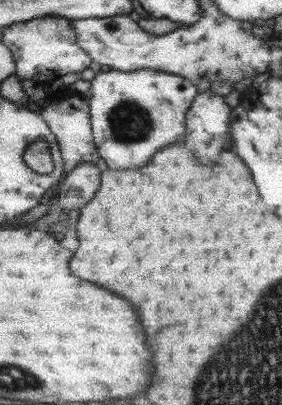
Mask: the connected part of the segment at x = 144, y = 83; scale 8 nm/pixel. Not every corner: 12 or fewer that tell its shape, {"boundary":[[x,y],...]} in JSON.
{"boundary":[[160,70],[98,71],[91,134],[108,169],[184,138],[196,87]]}

